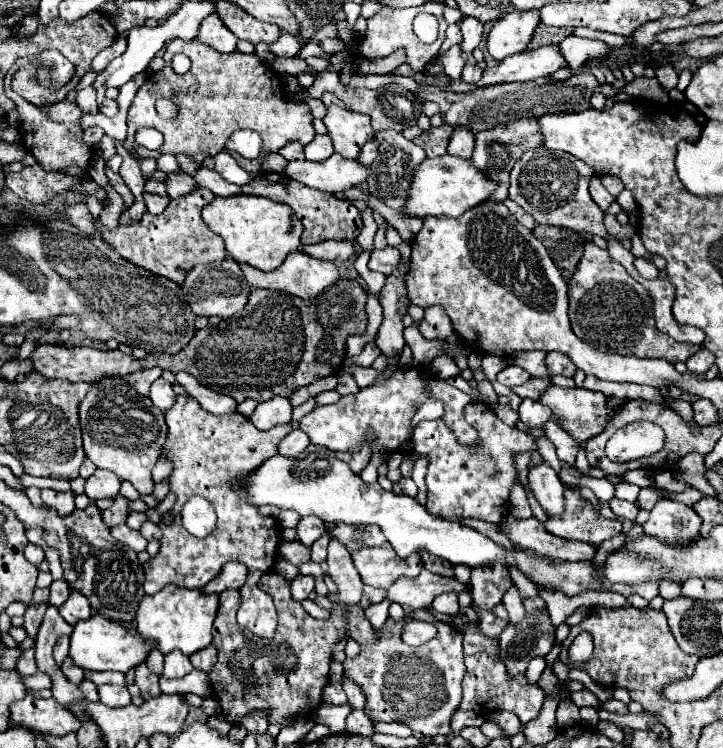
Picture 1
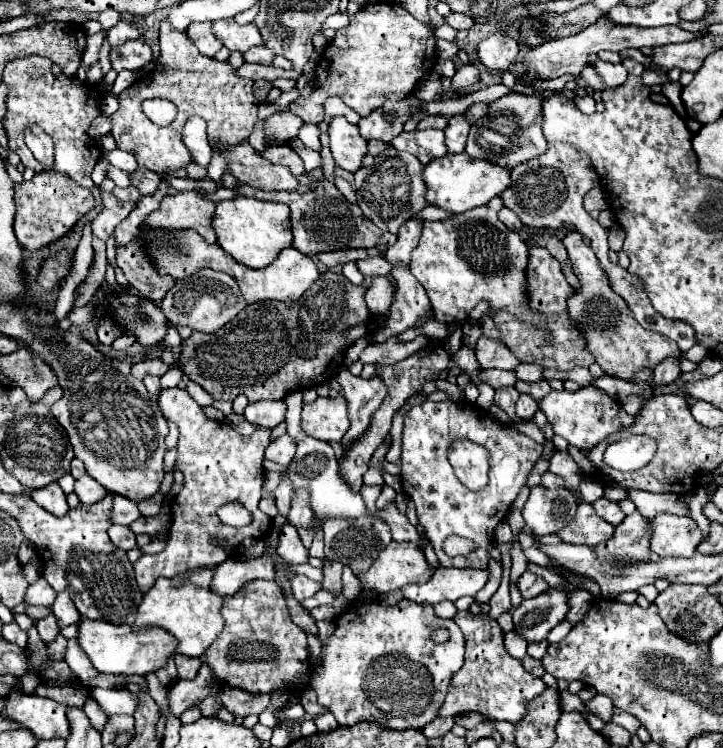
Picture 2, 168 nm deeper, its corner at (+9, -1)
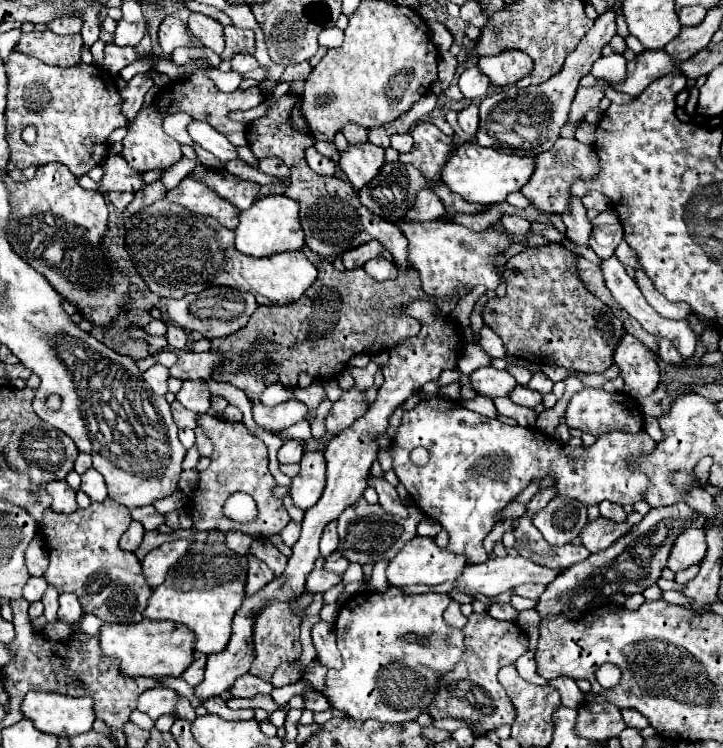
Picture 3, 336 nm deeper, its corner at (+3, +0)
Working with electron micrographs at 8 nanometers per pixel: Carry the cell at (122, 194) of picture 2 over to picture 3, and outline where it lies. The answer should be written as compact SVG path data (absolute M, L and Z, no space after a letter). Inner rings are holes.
M111 192L111 194L109 194L109 200L111 200L111 204L113 204L115 208L125 210L127 204L133 200L133 194L131 194L131 192Z

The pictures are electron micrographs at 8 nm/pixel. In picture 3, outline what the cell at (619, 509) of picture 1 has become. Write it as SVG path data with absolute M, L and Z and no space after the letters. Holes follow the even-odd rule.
M611 502L599 504L599 512L601 512L603 518L613 520L613 522L625 522L625 518L627 518L627 514L623 512L623 508L619 504L611 504Z

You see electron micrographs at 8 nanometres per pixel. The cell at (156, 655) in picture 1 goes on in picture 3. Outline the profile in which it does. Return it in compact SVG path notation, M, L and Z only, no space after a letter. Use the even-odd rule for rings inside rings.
M179 696L179 702L177 702L177 718L183 718L183 720L195 720L195 710L191 708L189 700Z

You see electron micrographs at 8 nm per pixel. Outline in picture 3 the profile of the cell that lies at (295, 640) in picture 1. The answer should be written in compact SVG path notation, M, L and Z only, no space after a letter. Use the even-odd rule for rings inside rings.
M273 602L265 606L257 618L255 618L255 630L253 630L253 644L255 644L255 660L251 664L249 674L261 678L261 680L271 680L275 668L281 662L295 662L301 656L301 642L299 642L299 620L301 616L293 612L285 602Z

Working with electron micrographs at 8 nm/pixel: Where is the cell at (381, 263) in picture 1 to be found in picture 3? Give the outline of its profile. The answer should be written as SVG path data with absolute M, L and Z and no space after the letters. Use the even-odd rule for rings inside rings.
M383 256L367 262L367 264L365 264L365 272L367 272L373 280L377 280L377 282L383 282L383 280L389 280L389 278L397 278L397 274L399 274L397 266L395 266L393 262L385 260Z

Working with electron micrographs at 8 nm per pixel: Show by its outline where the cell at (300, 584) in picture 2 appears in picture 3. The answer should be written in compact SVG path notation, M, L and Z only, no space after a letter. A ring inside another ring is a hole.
M313 570L309 576L307 576L307 592L325 592L333 586L337 586L339 582L343 580L343 574L337 574L337 572L329 572L329 570Z

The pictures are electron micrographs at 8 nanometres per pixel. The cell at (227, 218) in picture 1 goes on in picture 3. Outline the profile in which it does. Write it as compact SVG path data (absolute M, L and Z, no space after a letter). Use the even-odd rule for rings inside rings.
M273 194L255 200L249 210L239 214L239 226L235 228L235 246L247 256L271 256L285 250L301 250L305 244L305 234L299 222L299 202L287 198L285 194Z

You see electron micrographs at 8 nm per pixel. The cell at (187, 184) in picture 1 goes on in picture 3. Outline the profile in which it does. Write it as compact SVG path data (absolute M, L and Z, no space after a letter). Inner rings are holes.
M107 154L109 158L103 158L101 168L103 168L103 178L99 182L97 192L107 194L111 190L117 192L137 192L139 188L143 188L143 180L141 180L141 172L135 172L127 162L121 160L121 156L117 154Z

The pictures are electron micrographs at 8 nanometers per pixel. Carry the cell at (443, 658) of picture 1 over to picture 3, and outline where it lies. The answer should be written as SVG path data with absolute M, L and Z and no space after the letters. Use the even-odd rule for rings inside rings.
M391 586L385 592L361 592L343 604L335 622L343 668L329 670L327 690L323 692L331 706L353 720L373 718L389 724L417 720L421 712L427 712L437 680L463 654L461 630L447 626L443 620L449 602L447 594L405 594ZM415 634L425 636L431 644L417 644Z

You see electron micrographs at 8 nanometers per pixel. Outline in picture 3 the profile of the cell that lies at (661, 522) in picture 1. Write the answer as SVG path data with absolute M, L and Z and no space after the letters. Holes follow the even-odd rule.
M687 530L675 540L667 566L673 572L685 570L693 564L701 564L705 558L705 552L707 552L705 532L703 530Z

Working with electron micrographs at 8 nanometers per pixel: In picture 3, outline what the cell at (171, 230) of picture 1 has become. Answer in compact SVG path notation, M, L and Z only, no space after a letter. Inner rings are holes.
M191 174L185 176L179 186L167 192L167 200L185 206L191 212L217 218L227 228L235 228L239 224L239 210Z

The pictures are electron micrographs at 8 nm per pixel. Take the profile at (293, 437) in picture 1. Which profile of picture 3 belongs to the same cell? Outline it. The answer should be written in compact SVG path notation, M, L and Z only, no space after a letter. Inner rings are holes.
M285 440L279 454L279 464L293 464L303 458L303 444L299 440Z

